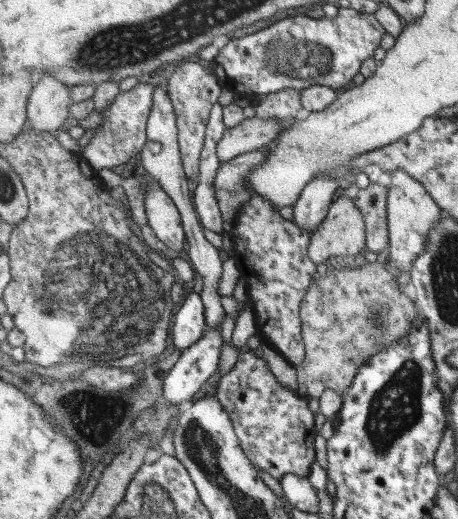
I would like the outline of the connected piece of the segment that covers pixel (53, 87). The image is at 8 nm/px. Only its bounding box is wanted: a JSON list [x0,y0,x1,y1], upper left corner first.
[28,75,72,133]

